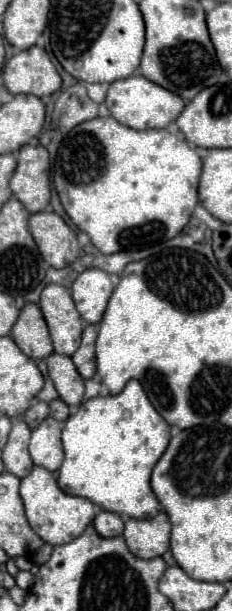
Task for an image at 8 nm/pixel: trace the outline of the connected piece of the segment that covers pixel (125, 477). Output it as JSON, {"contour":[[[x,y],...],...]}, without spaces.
{"contour":[[[129,380],[123,392],[115,396],[97,396],[79,406],[79,410],[67,418],[63,426],[63,450],[65,460],[59,468],[59,486],[65,494],[91,500],[95,506],[107,512],[115,512],[129,518],[155,518],[159,502],[151,490],[151,470],[165,452],[171,438],[171,426],[153,410],[137,380]]]}

